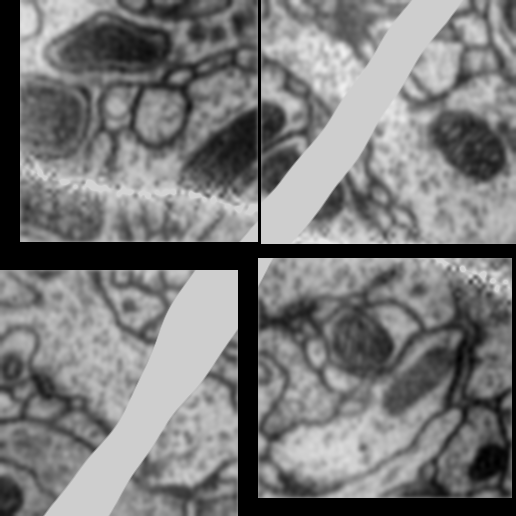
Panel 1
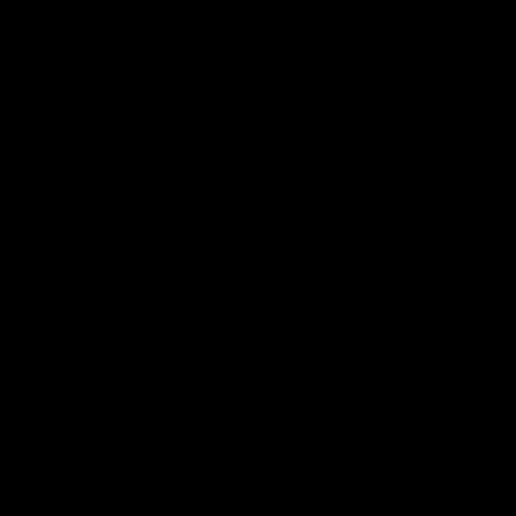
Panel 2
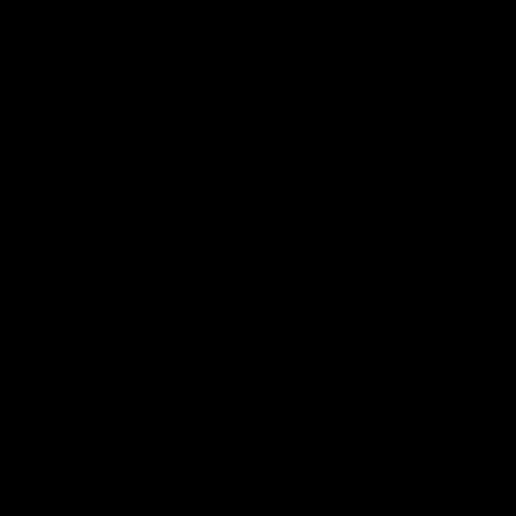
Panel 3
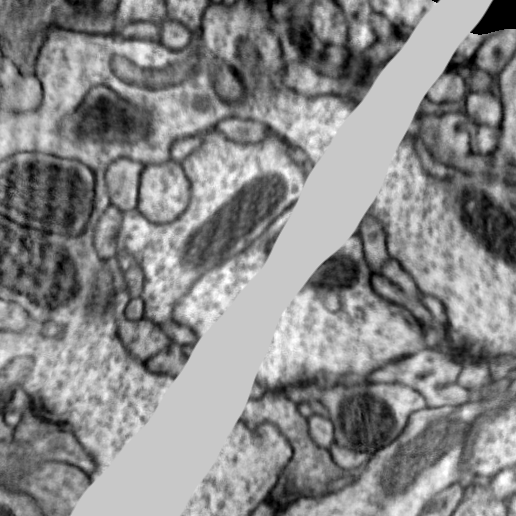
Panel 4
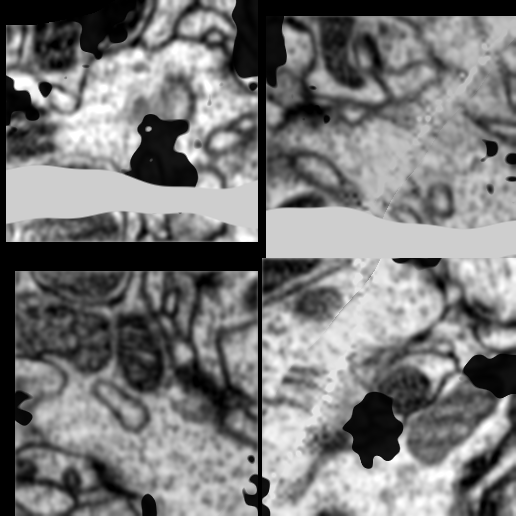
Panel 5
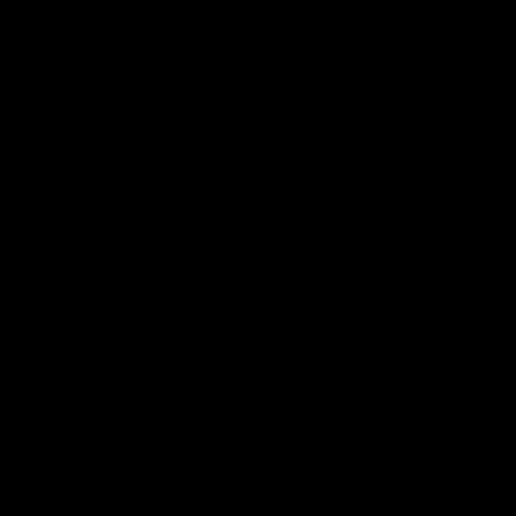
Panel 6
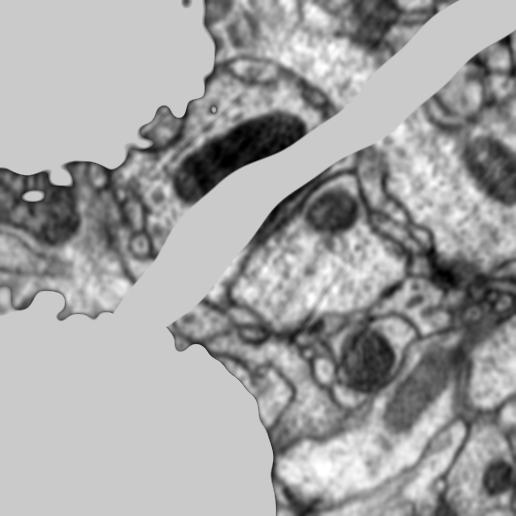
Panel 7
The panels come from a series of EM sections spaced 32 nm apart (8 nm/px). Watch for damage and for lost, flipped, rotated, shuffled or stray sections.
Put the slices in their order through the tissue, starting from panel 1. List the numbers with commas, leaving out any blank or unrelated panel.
1, 7, 4, 5

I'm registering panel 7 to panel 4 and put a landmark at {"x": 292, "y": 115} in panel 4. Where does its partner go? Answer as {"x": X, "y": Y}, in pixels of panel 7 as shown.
{"x": 307, "y": 57}

